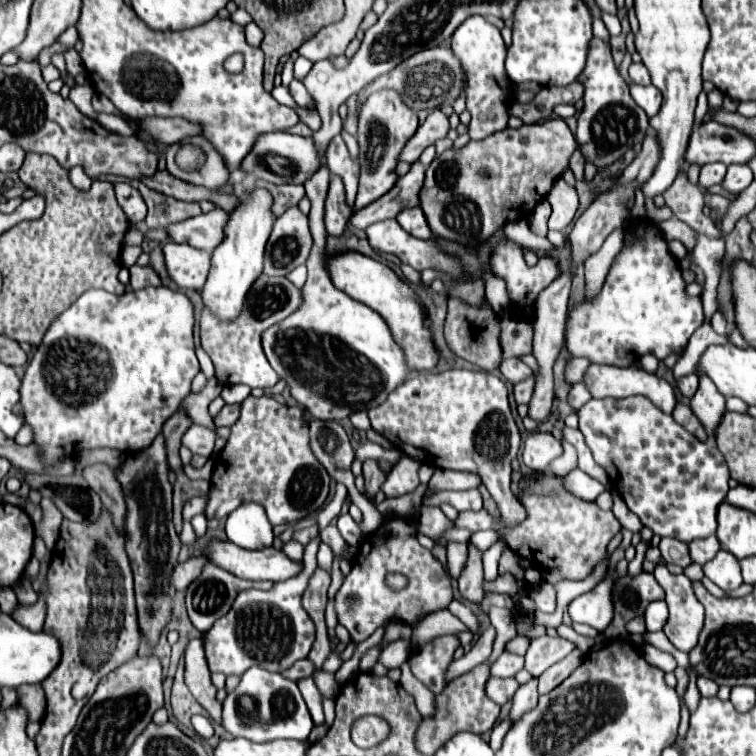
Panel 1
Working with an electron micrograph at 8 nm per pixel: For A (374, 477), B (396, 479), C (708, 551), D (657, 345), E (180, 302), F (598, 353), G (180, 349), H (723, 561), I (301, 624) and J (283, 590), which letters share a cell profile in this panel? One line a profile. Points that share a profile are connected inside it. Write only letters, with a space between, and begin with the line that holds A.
A
B
C
D F
E G
H
I J

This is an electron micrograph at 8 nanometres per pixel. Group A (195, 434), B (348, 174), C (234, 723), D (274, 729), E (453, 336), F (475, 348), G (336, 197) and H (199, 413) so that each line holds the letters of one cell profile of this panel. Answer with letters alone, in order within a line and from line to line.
A
B
C D
E F
G
H

